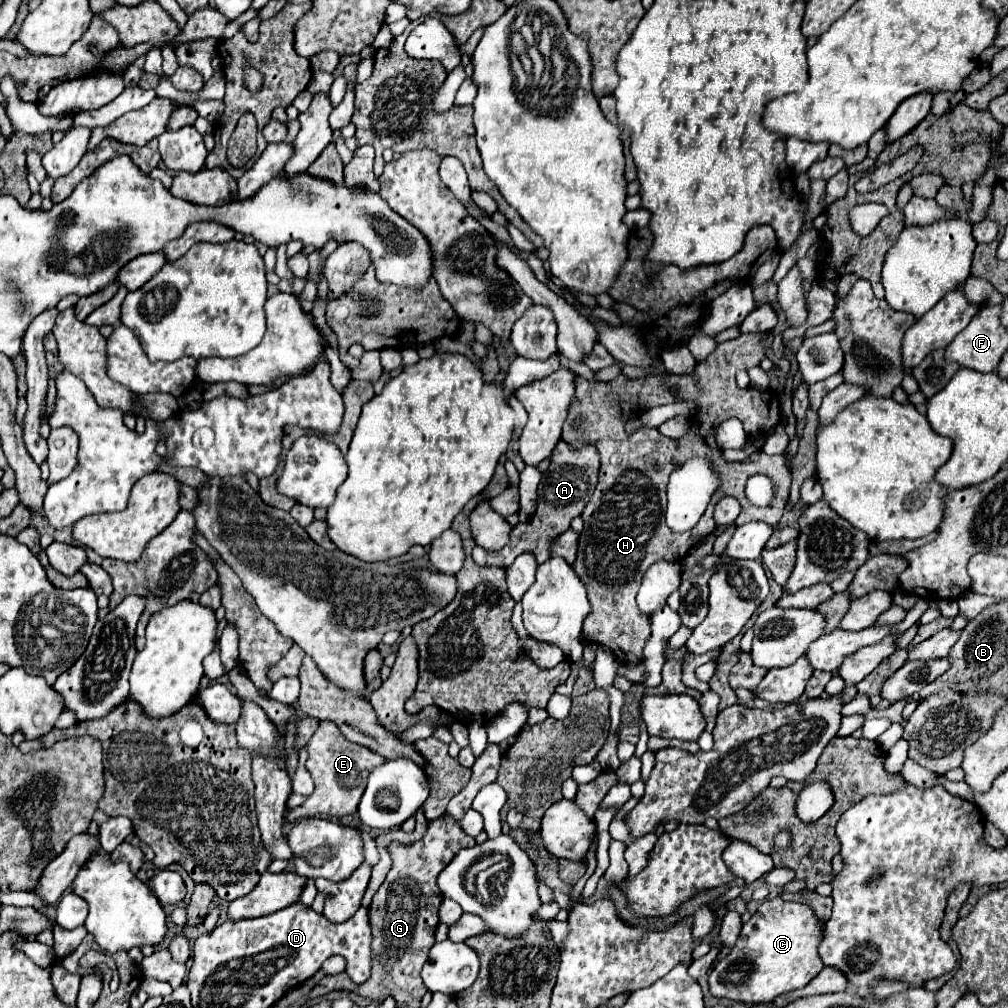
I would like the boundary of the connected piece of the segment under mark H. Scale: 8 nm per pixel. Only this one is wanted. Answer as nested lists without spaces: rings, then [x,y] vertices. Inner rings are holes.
[[[747,333],[721,343],[705,361],[697,363],[693,375],[661,373],[637,379],[619,375],[607,383],[587,381],[583,377],[575,379],[577,395],[575,403],[571,403],[567,423],[562,427],[561,439],[567,441],[573,449],[580,449],[583,443],[595,443],[601,455],[599,483],[581,515],[585,529],[579,535],[579,551],[573,565],[579,579],[587,585],[587,597],[591,603],[591,613],[583,621],[583,637],[587,641],[611,647],[617,659],[641,659],[643,647],[651,637],[649,619],[641,615],[635,599],[643,573],[659,559],[679,559],[681,551],[687,555],[687,551],[693,547],[693,541],[689,539],[711,533],[716,526],[714,507],[721,497],[733,495],[739,499],[739,525],[751,519],[763,519],[771,525],[777,525],[785,511],[791,471],[783,455],[755,451],[755,455],[743,463],[727,463],[721,452],[713,455],[715,427],[725,419],[739,417],[747,435],[751,437],[767,435],[781,421],[779,399],[771,389],[761,393],[757,389],[739,389],[735,383],[735,373],[739,369],[747,371],[761,363],[765,351],[759,339],[759,333]],[[675,401],[695,401],[697,405],[687,435],[681,439],[671,439],[659,433],[655,427],[637,427],[635,433],[627,435],[625,427],[629,421],[637,419],[655,405]],[[693,457],[710,458],[713,461],[719,475],[719,487],[699,523],[689,533],[673,533],[665,523],[661,523],[665,515],[665,487],[671,471]],[[753,473],[771,475],[779,483],[779,491],[775,491],[775,499],[767,511],[751,505],[745,494],[747,479]]]

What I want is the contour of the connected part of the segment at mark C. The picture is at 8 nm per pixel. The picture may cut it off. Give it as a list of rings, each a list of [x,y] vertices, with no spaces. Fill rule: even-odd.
[[[781,897],[763,901],[747,923],[731,953],[709,973],[709,991],[713,997],[727,997],[745,1005],[769,1003],[775,997],[805,987],[825,967],[819,957],[819,945],[825,935],[825,923],[805,903],[785,903]]]

